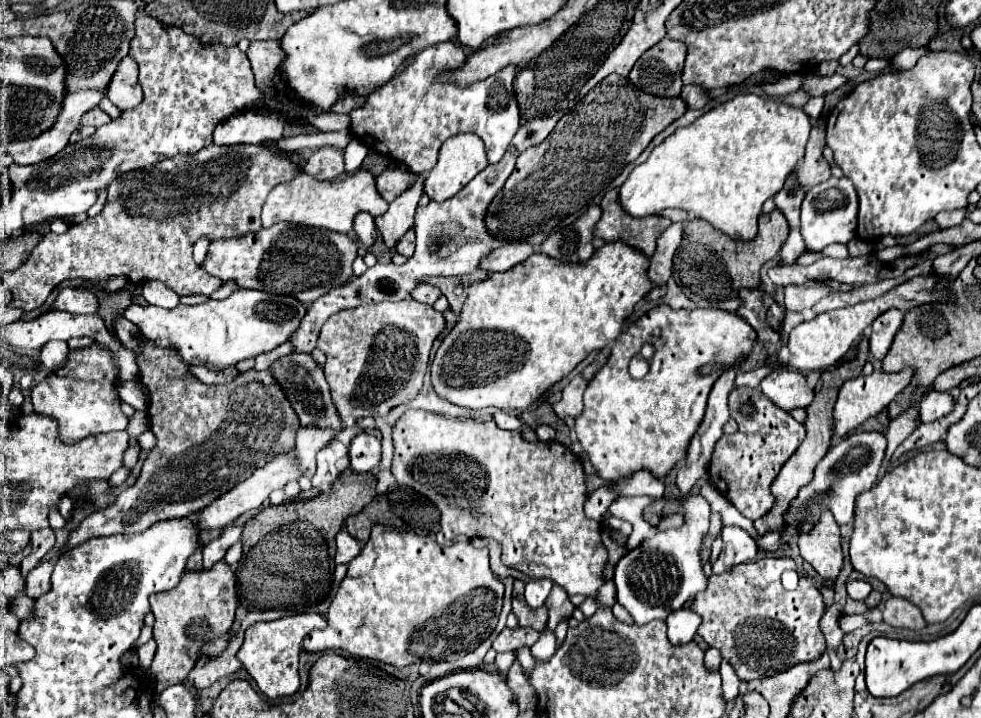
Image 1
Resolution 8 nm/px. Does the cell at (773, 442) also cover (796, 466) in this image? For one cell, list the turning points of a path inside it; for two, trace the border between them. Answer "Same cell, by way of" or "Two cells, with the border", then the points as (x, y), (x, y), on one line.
Two cells, with the border (768, 513), (775, 502), (774, 495), (771, 493), (771, 485), (773, 481), (776, 481), (783, 465), (803, 442), (806, 435), (806, 429), (803, 424)

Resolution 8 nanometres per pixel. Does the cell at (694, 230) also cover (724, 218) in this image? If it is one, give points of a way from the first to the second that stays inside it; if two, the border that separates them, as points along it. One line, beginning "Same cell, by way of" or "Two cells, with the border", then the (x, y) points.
Two cells, with the border (691, 217), (704, 219), (717, 231), (725, 233), (726, 236), (733, 239), (750, 241), (757, 236), (758, 218), (762, 212)

